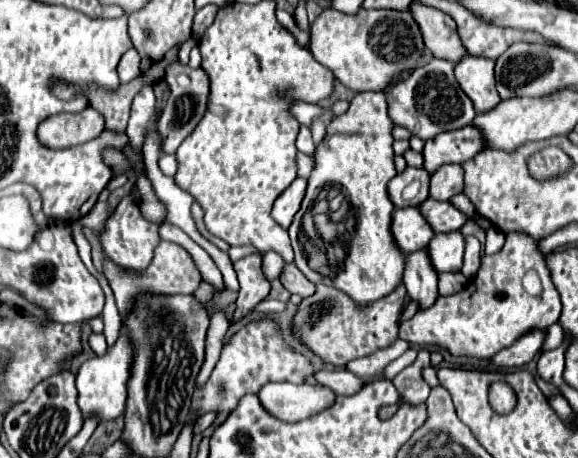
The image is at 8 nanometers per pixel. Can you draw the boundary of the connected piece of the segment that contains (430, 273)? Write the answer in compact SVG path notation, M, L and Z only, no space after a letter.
M418 250L406 256L404 284L412 300L420 302L420 308L428 308L438 298L438 272L434 270L428 250Z

